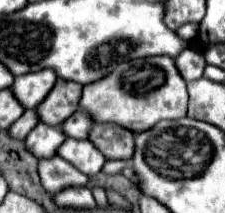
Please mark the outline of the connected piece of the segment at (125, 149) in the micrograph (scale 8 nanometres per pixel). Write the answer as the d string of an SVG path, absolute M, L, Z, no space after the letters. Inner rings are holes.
M95 123L89 139L107 159L131 159L135 153L135 133L115 123Z

